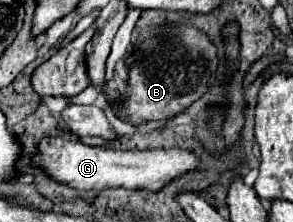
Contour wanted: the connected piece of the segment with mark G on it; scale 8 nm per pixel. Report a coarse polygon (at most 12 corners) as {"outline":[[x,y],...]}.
{"outline":[[45,137],[35,165],[75,189],[161,189],[183,149],[119,151]]}

